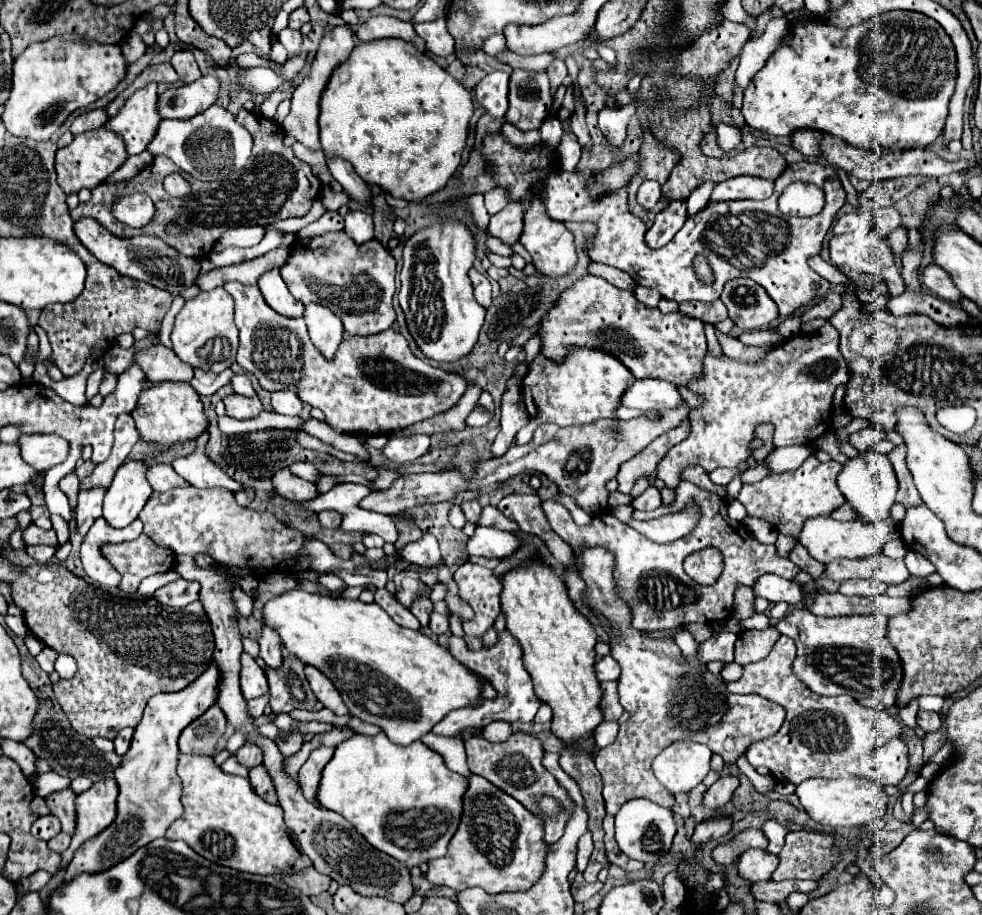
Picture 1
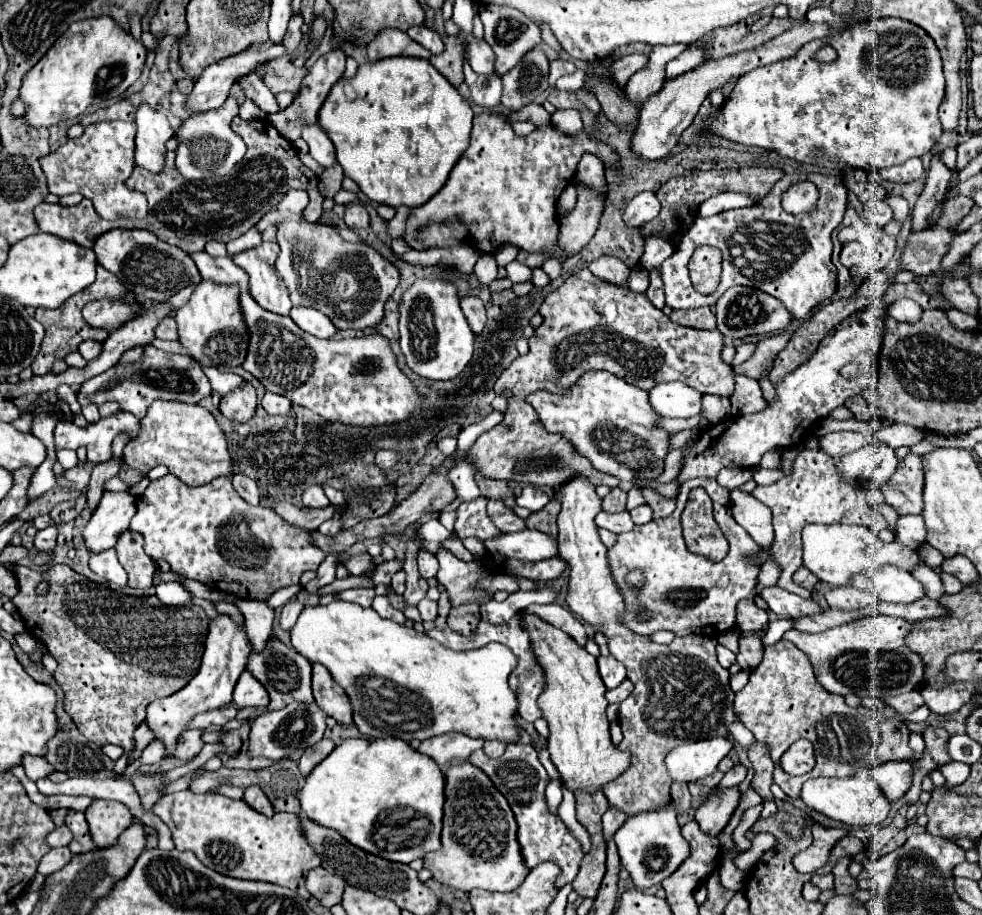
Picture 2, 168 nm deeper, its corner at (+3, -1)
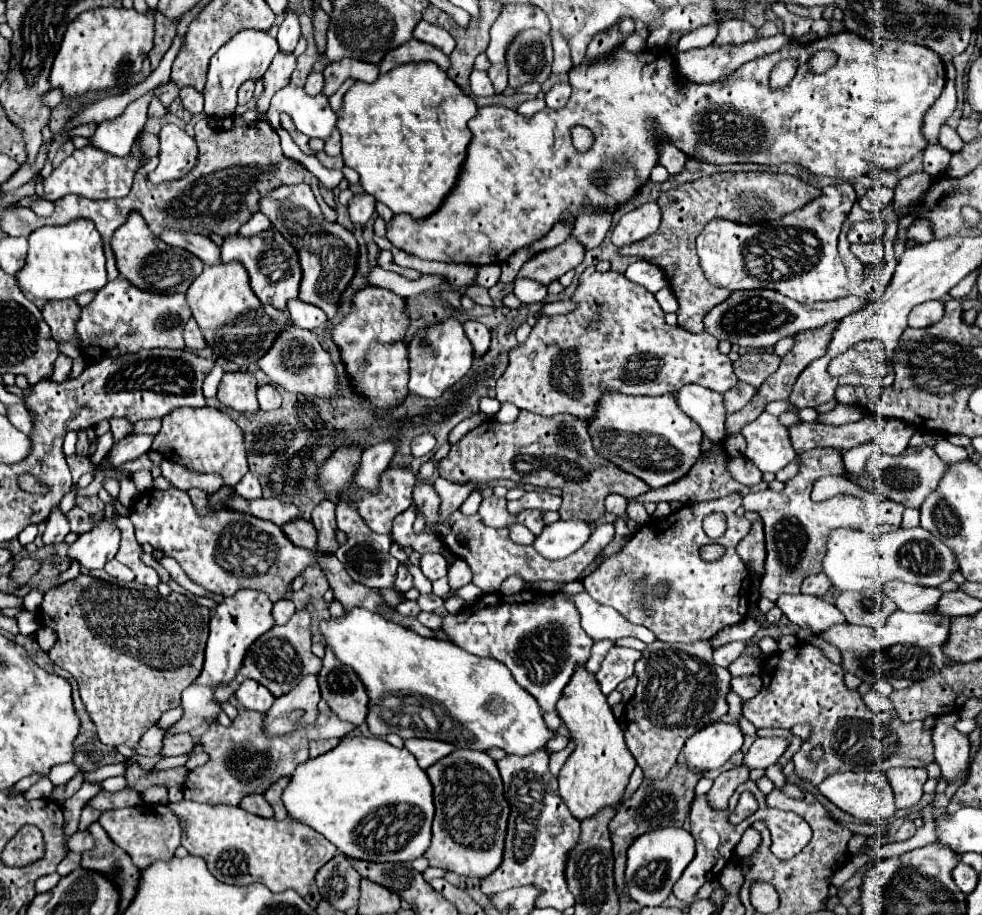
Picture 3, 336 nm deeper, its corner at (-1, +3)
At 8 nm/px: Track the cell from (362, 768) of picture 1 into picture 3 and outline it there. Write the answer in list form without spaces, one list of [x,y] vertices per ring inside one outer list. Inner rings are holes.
[[[344,737],[328,753],[298,765],[282,801],[290,817],[310,825],[332,841],[340,853],[354,859],[414,861],[426,853],[432,841],[432,783],[408,749],[398,749],[384,739]]]

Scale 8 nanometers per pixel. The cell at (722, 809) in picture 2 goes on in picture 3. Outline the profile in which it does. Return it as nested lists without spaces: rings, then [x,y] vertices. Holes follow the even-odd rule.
[[[740,765],[740,767],[732,767],[724,773],[720,773],[716,779],[714,779],[714,785],[712,789],[706,793],[708,797],[708,803],[712,803],[712,809],[716,811],[724,811],[728,807],[728,801],[730,797],[734,795],[736,787],[746,783],[748,781],[748,767]]]

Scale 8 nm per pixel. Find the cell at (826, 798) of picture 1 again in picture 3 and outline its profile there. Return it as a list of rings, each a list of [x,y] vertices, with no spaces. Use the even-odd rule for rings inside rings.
[[[864,771],[864,773],[834,773],[830,777],[826,777],[820,785],[818,785],[820,793],[834,803],[838,809],[850,813],[852,817],[860,819],[860,821],[880,821],[880,819],[890,819],[896,811],[894,807],[894,795],[892,789],[886,781],[884,773],[872,773],[872,771]]]

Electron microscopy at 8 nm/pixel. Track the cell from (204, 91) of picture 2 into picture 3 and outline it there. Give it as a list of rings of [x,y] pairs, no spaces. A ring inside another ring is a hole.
[[[256,29],[240,31],[226,45],[222,45],[222,49],[210,59],[210,67],[208,67],[208,81],[204,87],[204,111],[206,111],[206,115],[216,117],[216,119],[230,117],[236,109],[238,87],[248,79],[260,79],[266,73],[276,51],[278,51],[276,39],[270,33],[256,31]]]

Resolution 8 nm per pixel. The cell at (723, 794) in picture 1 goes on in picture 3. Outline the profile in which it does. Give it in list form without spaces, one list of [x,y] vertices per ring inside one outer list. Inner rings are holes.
[[[766,737],[756,739],[750,747],[750,751],[744,755],[744,765],[748,769],[766,769],[778,761],[778,757],[788,747],[786,739],[780,737]]]

